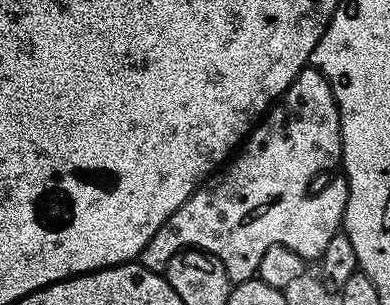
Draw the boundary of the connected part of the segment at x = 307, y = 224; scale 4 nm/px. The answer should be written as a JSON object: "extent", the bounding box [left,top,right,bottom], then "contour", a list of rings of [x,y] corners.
{"extent":[139,67,349,283],"contour":[[[306,67],[299,71],[299,75],[295,75],[291,87],[287,87],[284,95],[261,118],[260,122],[253,126],[253,132],[245,138],[236,156],[224,167],[218,169],[216,173],[206,177],[204,183],[185,200],[183,207],[179,207],[179,211],[175,211],[175,215],[171,215],[171,219],[167,224],[159,227],[159,231],[155,231],[155,235],[151,235],[151,243],[147,243],[147,247],[143,247],[139,264],[148,269],[161,271],[164,270],[168,260],[177,252],[183,249],[200,249],[217,256],[222,261],[223,267],[226,268],[227,275],[231,281],[236,283],[256,278],[263,255],[266,254],[269,247],[275,247],[276,245],[289,248],[303,257],[306,262],[316,262],[323,255],[323,251],[327,247],[327,242],[330,241],[331,235],[342,228],[348,198],[349,183],[345,180],[345,170],[341,164],[341,116],[337,110],[335,95],[331,91],[329,80],[318,69]]]}

